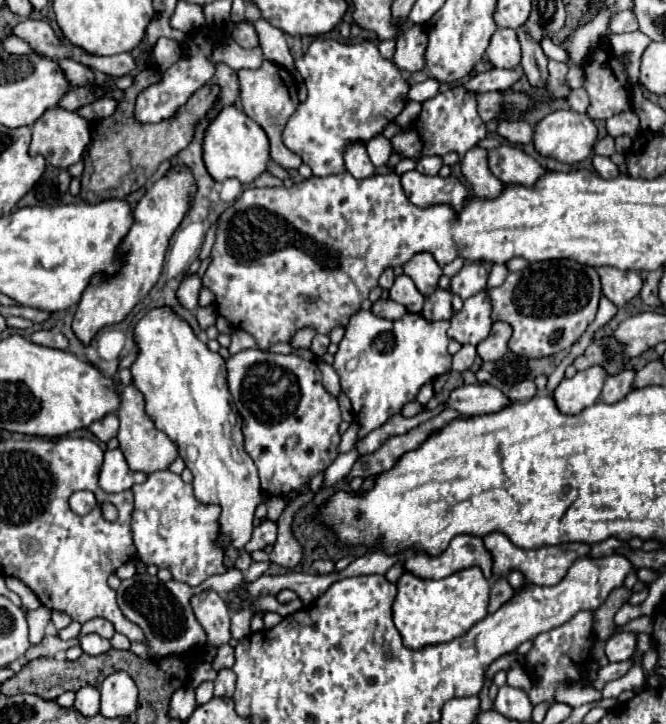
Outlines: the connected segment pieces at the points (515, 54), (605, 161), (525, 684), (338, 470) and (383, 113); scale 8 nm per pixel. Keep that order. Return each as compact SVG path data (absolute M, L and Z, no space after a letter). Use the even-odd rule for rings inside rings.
M500 28L496 30L496 34L492 36L492 42L486 50L488 60L496 66L496 68L506 68L506 70L514 70L520 66L520 44L518 44L518 34L512 28Z
M594 156L594 168L602 178L616 178L620 174L618 166L610 158L604 158L604 156Z
M512 668L508 672L508 682L506 684L514 686L514 688L520 688L524 692L528 692L532 688L532 680L530 680L530 676L522 668Z
M356 448L352 450L352 452L346 452L346 454L338 454L338 458L328 466L328 470L326 470L326 478L324 478L324 486L330 486L330 484L336 484L340 478L344 478L348 472L350 472L350 468L352 468L352 464L356 462L356 458L358 458L358 452L356 452Z
M316 38L310 44L308 52L296 60L296 70L304 78L304 84L308 88L308 100L302 102L288 118L284 126L284 144L288 150L298 154L304 164L312 168L314 176L330 176L344 172L344 146L348 146L350 142L368 142L370 138L380 134L384 126L400 114L408 100L408 82L404 80L402 72L394 66L392 60L384 60L378 48L368 40L358 44L340 44L336 40Z

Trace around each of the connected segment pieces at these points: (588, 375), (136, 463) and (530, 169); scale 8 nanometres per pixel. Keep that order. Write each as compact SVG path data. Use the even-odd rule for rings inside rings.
M594 364L584 372L578 372L574 378L564 378L554 390L554 400L564 414L578 414L584 408L592 406L602 392L602 386L608 378L608 372Z
M134 384L120 388L122 406L116 412L120 418L120 430L118 430L118 442L120 450L126 456L126 462L132 470L140 470L144 474L152 474L156 470L166 470L176 458L178 458L178 446L160 430L156 430L152 418L144 410L144 396L138 392Z
M502 144L500 148L490 150L488 164L492 174L500 178L504 184L530 186L530 184L536 184L538 178L546 174L546 168L542 168L532 156L508 144Z

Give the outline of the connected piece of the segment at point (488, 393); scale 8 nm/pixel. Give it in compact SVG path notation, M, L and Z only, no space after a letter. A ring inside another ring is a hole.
M470 384L454 388L446 400L446 406L460 412L462 416L498 412L506 404L510 404L510 400L490 384Z

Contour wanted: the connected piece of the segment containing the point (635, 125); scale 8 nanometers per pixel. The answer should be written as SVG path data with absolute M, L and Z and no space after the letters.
M624 112L606 120L606 130L612 138L618 138L618 136L636 138L640 134L640 122L634 112Z

